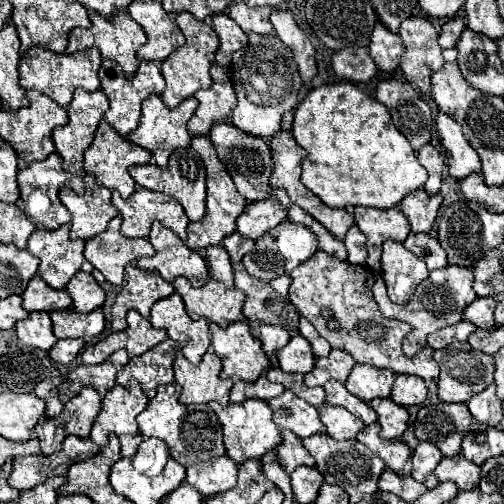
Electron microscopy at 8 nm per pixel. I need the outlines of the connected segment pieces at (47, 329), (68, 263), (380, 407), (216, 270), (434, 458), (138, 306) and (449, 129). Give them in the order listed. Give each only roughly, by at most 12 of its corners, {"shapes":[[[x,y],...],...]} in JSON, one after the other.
{"shapes":[[[48,312],[16,322],[24,344],[50,350],[58,340]],[[70,224],[34,230],[28,250],[40,258],[38,276],[66,288],[84,262],[84,240]],[[374,398],[380,436],[396,440],[406,432],[410,414],[392,398]],[[224,246],[206,248],[210,278],[232,284],[232,268]],[[420,442],[414,450],[412,478],[432,490],[434,468],[442,454],[436,444]],[[126,266],[112,306],[112,330],[126,328],[126,312],[150,318],[156,300],[174,292],[154,270]],[[436,116],[440,142],[450,156],[450,176],[480,172],[480,158],[460,124]]]}

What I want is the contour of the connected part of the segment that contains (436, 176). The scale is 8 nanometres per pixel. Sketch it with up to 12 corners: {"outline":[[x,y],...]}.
{"outline":[[432,144],[418,150],[418,162],[428,170],[424,190],[438,194],[444,160]]}

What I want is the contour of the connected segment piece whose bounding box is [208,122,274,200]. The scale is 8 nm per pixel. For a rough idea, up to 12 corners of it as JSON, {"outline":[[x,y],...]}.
{"outline":[[212,124],[212,140],[246,200],[268,196],[274,170],[268,150],[234,128]]}

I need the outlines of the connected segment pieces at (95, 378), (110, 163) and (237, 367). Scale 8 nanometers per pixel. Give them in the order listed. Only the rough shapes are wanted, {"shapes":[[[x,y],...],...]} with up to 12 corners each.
{"shapes":[[[118,350],[96,366],[80,364],[58,388],[66,404],[84,386],[104,396],[126,366],[128,352]],[[106,120],[84,152],[84,172],[128,198],[132,164],[150,162],[148,150],[120,136]],[[210,322],[222,378],[254,382],[270,368],[246,322]]]}

